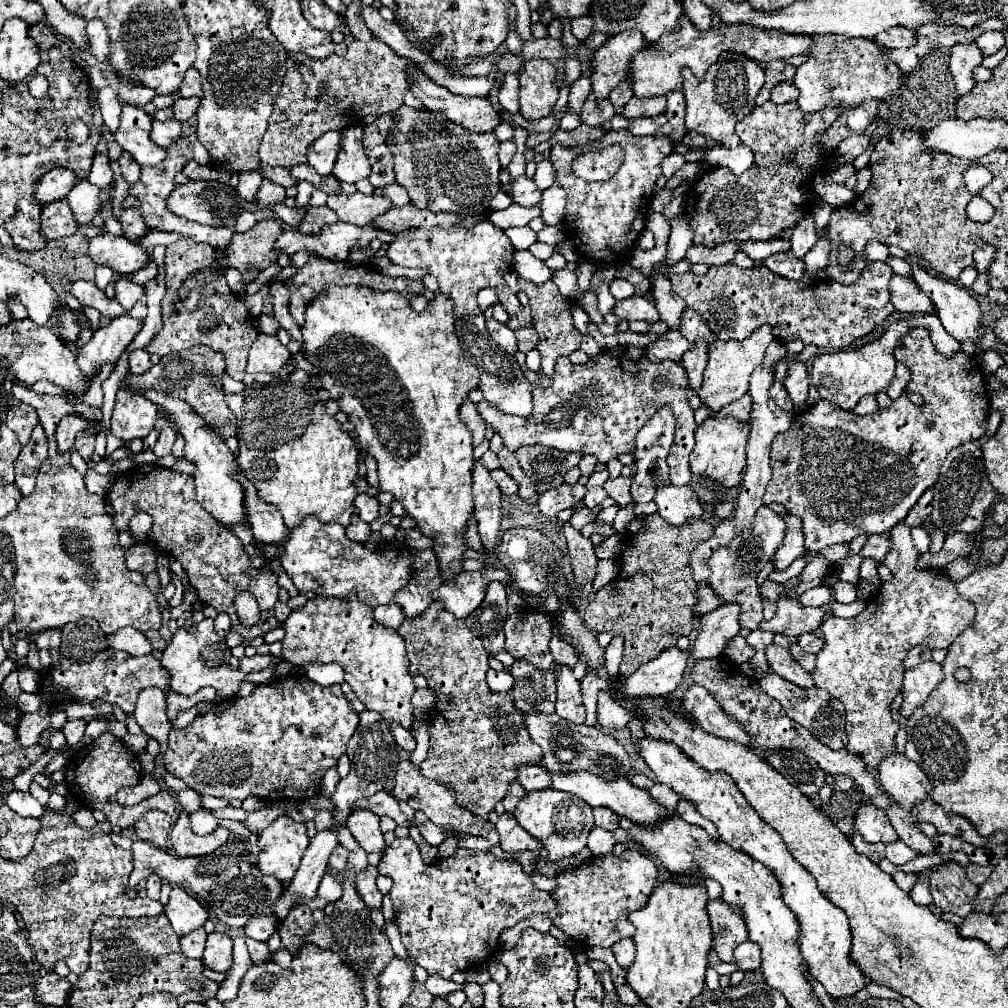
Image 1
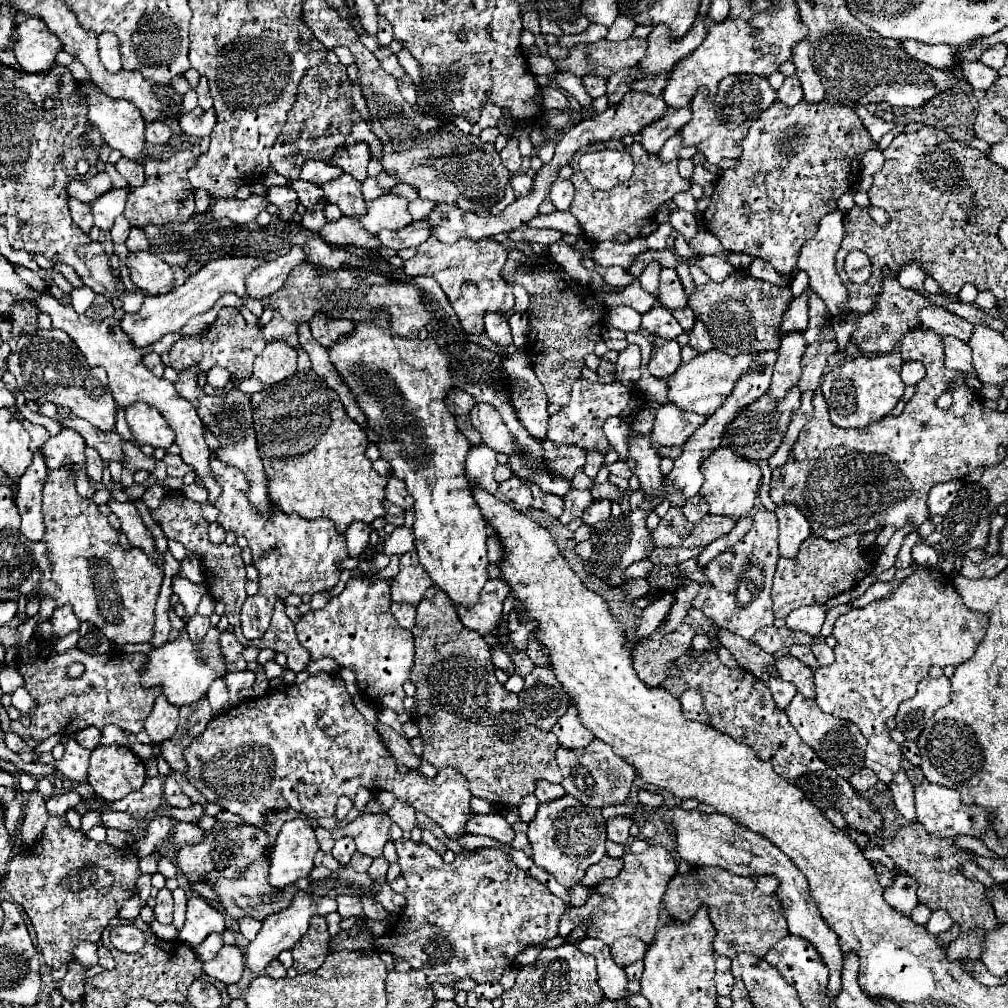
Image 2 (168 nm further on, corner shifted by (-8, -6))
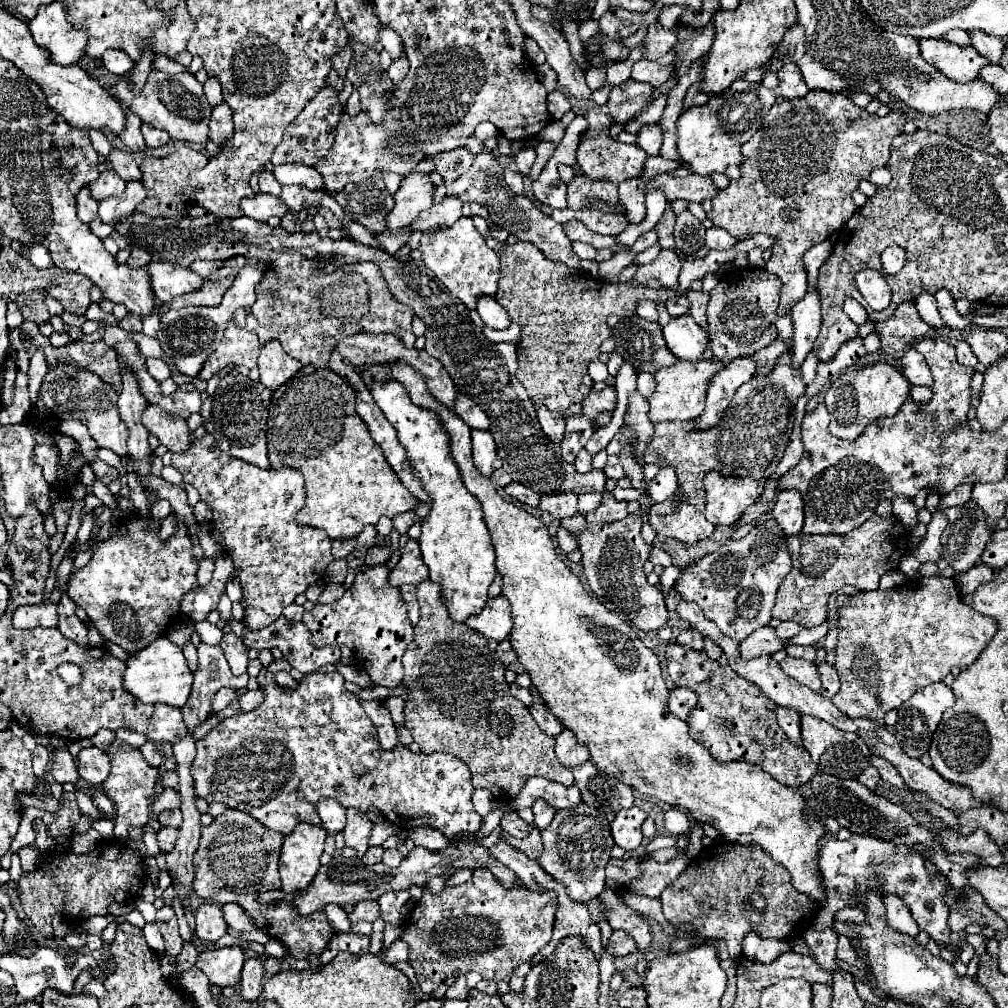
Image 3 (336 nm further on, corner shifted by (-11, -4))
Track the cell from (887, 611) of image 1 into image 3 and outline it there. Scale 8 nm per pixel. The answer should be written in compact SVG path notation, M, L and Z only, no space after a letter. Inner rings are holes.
M921 577L917 581L907 581L905 585L901 587L893 587L893 589L887 589L887 591L873 591L873 593L861 593L859 597L853 597L853 603L845 609L841 609L839 613L839 641L837 641L837 655L835 655L835 669L839 671L839 679L841 679L841 687L837 691L837 695L831 699L833 705L837 705L837 709L841 713L845 713L849 719L871 719L871 721L883 721L883 717L891 711L891 709L897 709L901 707L917 689L929 685L929 683L937 683L937 681L943 681L945 675L951 673L951 667L969 667L979 655L981 651L985 649L985 645L993 639L993 635L997 633L997 621L993 617L987 617L987 615L981 615L977 611L973 611L969 605L963 603L963 597L961 593L957 591L957 583L955 579L947 579L947 577Z

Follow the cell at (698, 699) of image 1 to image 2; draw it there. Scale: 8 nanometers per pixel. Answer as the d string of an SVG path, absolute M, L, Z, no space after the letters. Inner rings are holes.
M686 689L684 695L680 697L680 703L682 703L682 711L684 711L684 717L690 719L690 721L702 721L706 723L706 713L704 713L704 707L702 707L702 695L694 689Z

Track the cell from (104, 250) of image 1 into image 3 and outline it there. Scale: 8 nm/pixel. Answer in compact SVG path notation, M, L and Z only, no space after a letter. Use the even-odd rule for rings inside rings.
M151 261L145 265L151 277L151 287L153 293L159 301L167 303L169 299L191 293L197 287L201 287L203 279L195 275L191 269L181 267L177 263L165 263L165 261Z

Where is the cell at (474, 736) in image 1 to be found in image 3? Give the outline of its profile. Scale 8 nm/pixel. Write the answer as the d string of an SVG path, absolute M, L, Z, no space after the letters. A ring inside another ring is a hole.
M433 581L421 583L421 587L417 587L417 601L419 601L419 605L421 605L421 619L419 619L419 623L415 625L415 639L413 639L413 643L407 647L407 651L405 651L405 655L403 655L403 669L405 669L403 683L409 687L409 699L407 699L407 703L405 703L405 727L407 727L409 733L413 735L413 741L419 745L421 753L445 751L445 753L457 755L457 757L471 769L473 787L475 787L475 789L489 789L497 801L511 801L511 799L515 799L515 797L519 795L519 791L525 787L527 779L533 777L533 775L541 775L541 777L545 777L545 779L559 781L559 783L563 783L563 785L567 785L567 787L573 785L573 773L571 773L569 769L561 767L561 763L559 763L557 757L555 757L555 737L545 735L545 733L537 727L535 719L529 715L529 709L509 693L509 683L507 683L505 677L503 677L505 667L503 667L503 663L497 659L497 655L489 649L487 639L485 639L481 633L469 629L465 623L457 623L457 621L453 621L453 619L449 617L449 613L447 613L447 609L445 609L445 603L443 603L443 599L441 599L441 585L439 585L439 583L433 583Z

